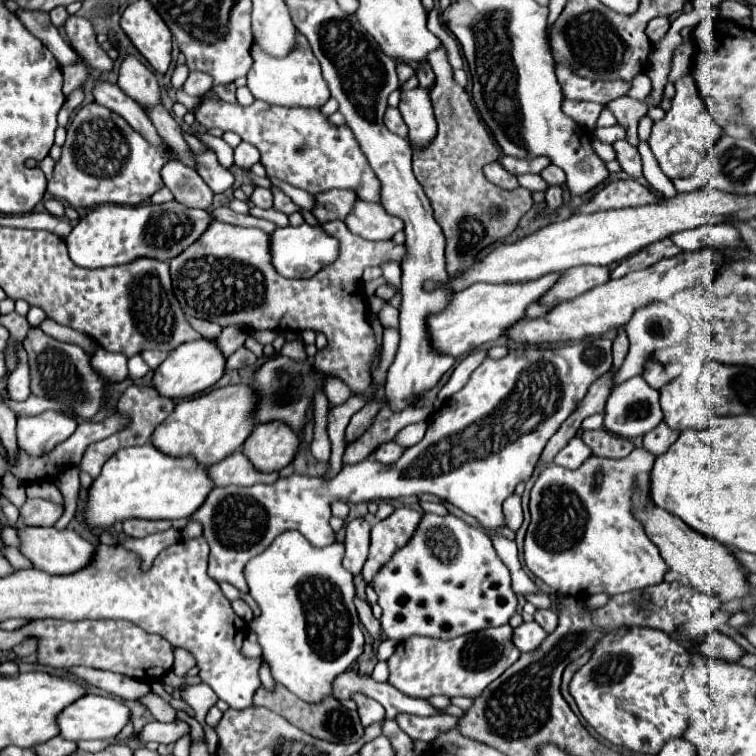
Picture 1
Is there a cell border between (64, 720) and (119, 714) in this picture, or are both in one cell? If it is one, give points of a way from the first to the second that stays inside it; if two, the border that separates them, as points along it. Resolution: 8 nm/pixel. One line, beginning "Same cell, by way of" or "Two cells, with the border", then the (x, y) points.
Same cell, by way of (91, 722)

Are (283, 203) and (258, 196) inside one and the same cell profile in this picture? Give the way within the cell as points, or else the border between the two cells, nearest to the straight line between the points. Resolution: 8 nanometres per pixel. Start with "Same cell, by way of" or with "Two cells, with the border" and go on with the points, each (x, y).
Two cells, with the border (271, 189), (274, 197), (273, 208)

